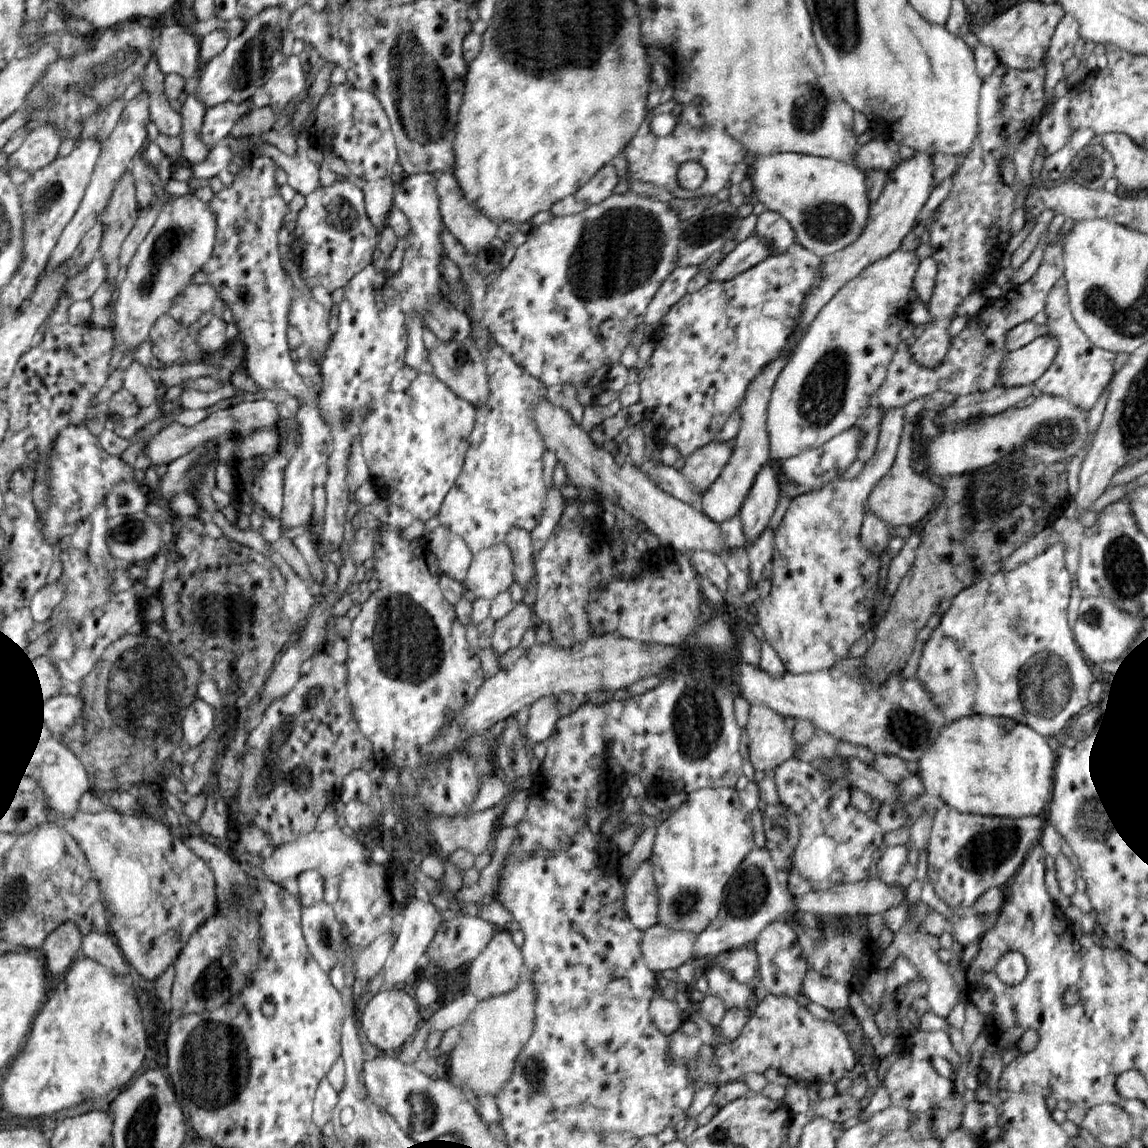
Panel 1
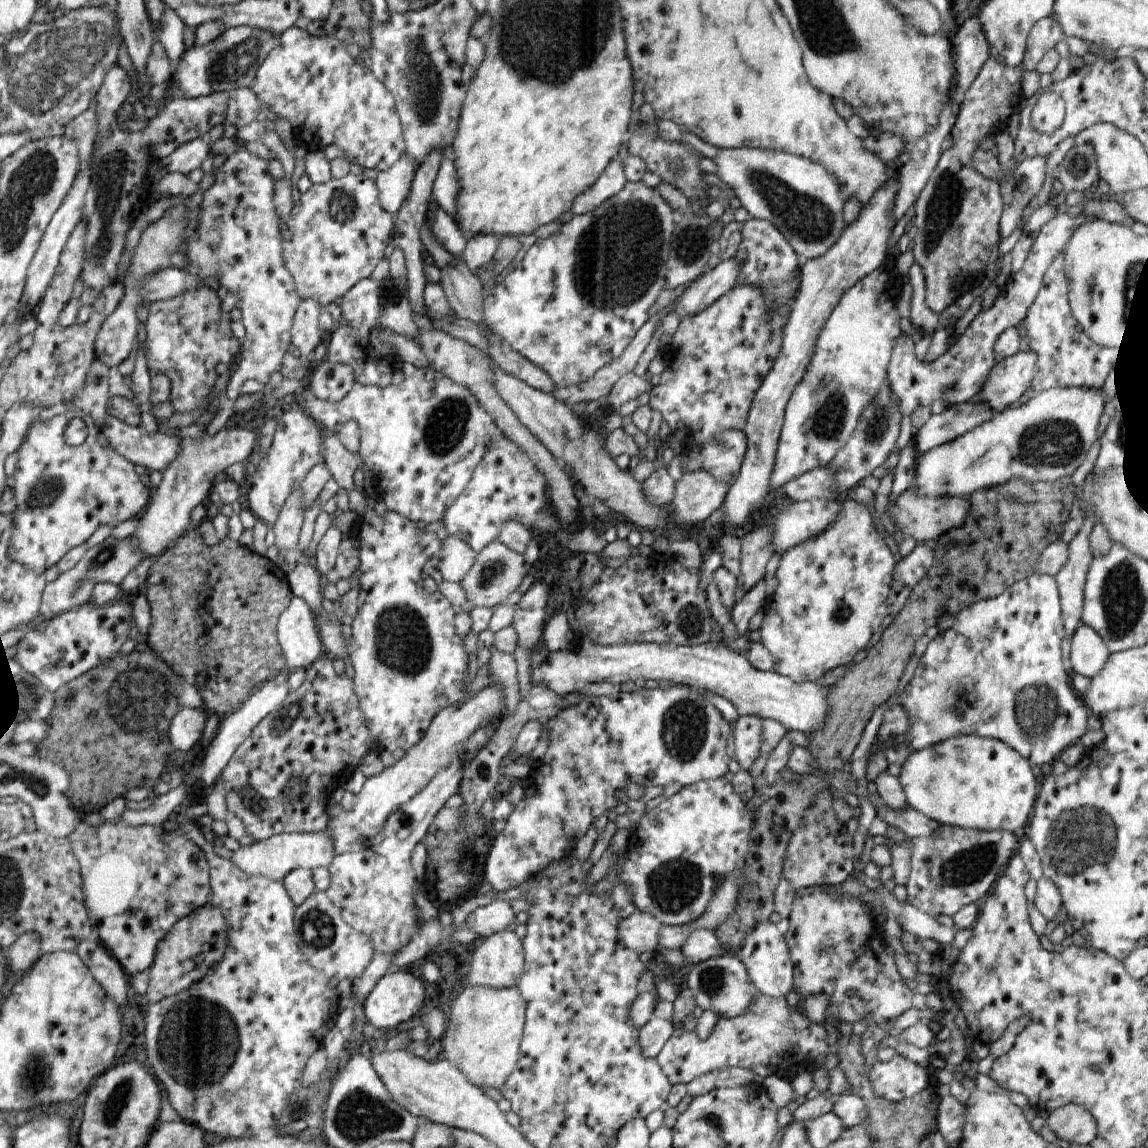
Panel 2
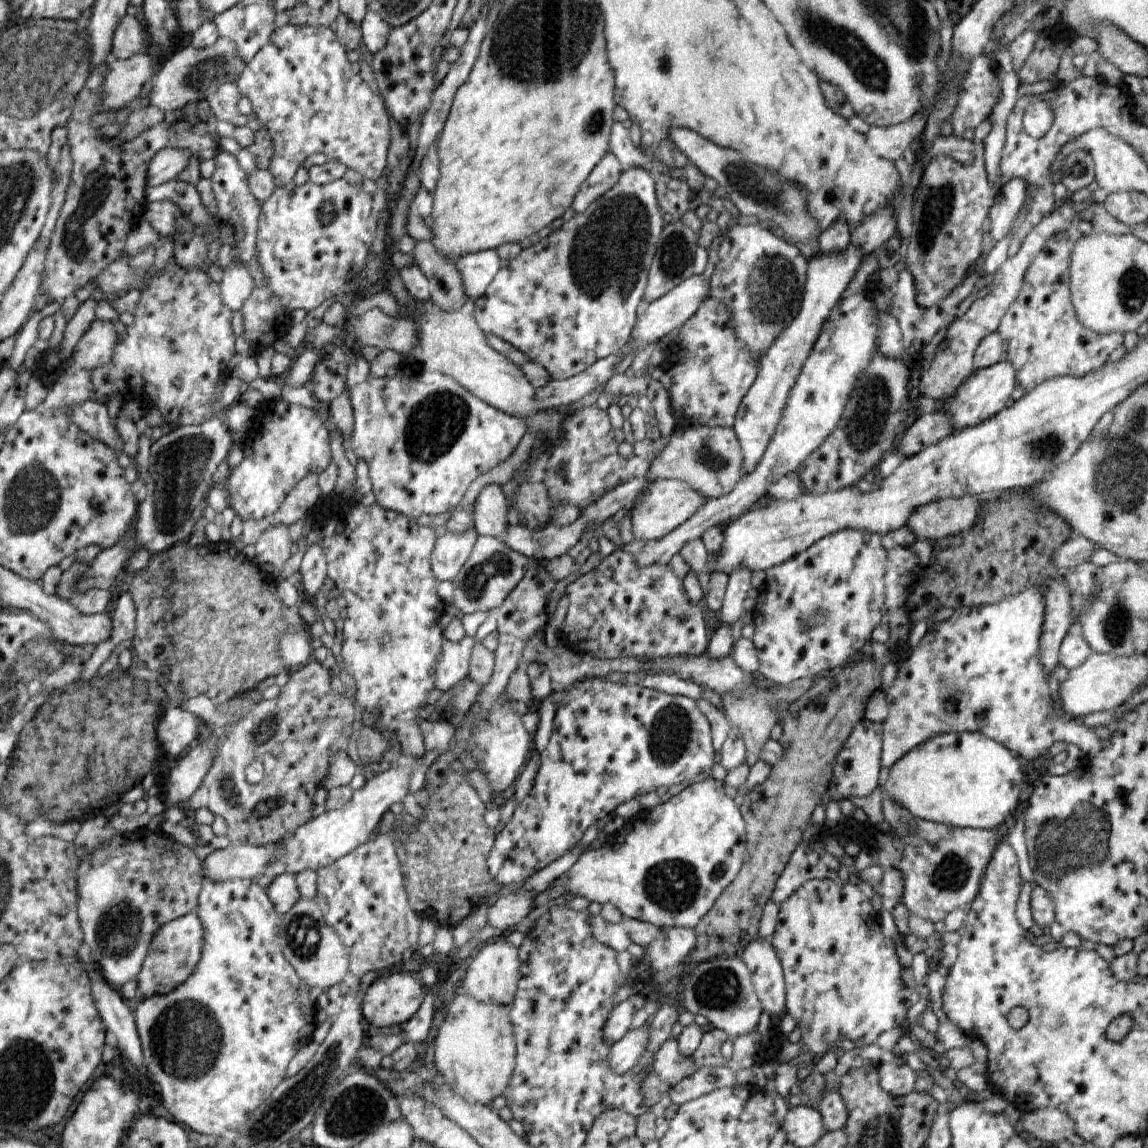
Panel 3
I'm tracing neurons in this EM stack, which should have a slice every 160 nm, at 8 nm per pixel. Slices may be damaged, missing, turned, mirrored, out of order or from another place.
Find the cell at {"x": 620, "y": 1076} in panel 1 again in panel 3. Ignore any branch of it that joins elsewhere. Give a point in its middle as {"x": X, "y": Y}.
{"x": 562, "y": 1083}

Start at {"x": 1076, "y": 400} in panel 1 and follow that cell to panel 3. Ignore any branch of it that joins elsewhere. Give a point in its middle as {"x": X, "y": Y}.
{"x": 1044, "y": 338}

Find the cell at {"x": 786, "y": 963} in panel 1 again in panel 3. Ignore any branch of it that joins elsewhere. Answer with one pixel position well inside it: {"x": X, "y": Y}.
{"x": 760, "y": 957}

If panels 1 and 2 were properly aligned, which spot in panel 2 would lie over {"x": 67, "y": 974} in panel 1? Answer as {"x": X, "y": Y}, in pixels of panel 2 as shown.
{"x": 57, "y": 958}

